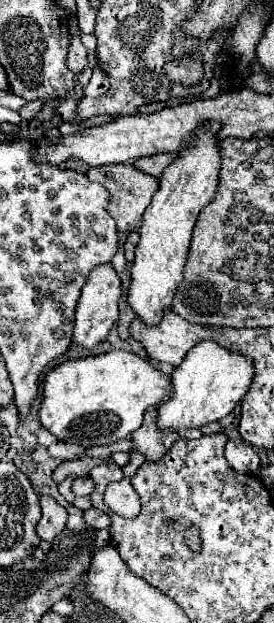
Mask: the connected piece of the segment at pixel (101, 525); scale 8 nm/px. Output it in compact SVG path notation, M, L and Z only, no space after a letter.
M95 507L87 509L83 517L85 517L85 523L87 523L89 527L95 527L95 529L109 529L109 525L111 525L109 517L107 517L103 511L97 511Z

